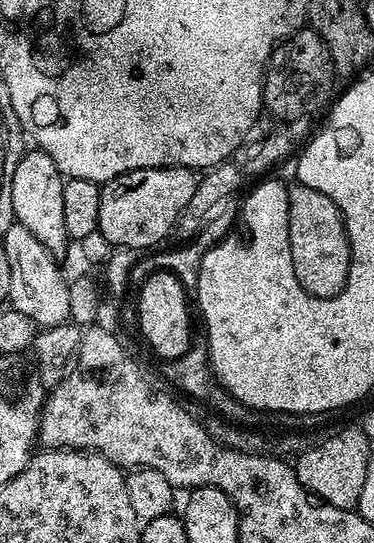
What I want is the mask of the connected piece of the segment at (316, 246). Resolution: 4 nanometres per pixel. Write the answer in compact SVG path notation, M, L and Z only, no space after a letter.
M289 189L285 194L285 210L287 217L285 218L285 246L289 246L289 266L293 266L293 278L297 278L297 286L301 286L301 290L305 290L305 294L309 294L309 298L317 298L317 302L333 302L333 298L341 298L341 294L345 294L345 290L349 290L349 278L353 278L353 258L357 258L357 254L353 254L353 234L349 234L349 214L345 214L343 208L332 204L321 204L325 206L297 206L295 194Z

